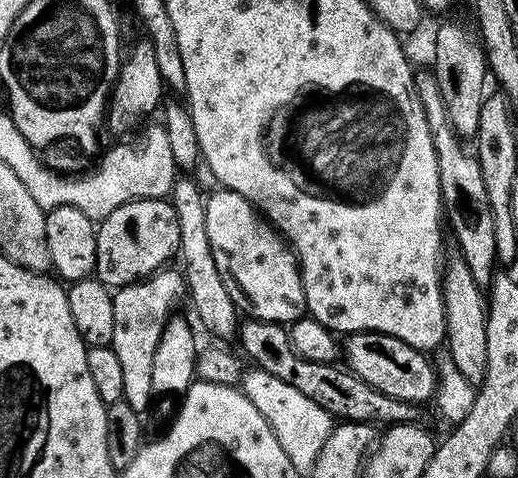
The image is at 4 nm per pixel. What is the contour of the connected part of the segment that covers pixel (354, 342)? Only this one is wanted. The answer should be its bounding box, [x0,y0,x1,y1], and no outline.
[343,332,437,406]

